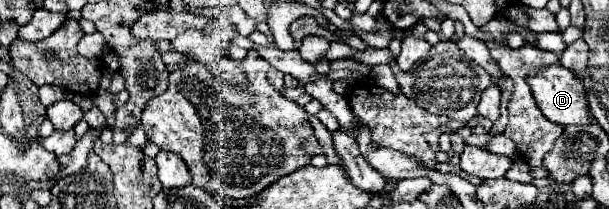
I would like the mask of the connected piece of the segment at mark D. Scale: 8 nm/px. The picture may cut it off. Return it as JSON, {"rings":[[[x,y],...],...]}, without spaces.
{"rings":[[[551,64],[545,66],[541,70],[533,70],[527,76],[527,84],[533,92],[533,98],[539,106],[539,110],[543,112],[543,116],[555,124],[561,126],[569,126],[569,124],[591,124],[591,112],[587,106],[587,98],[585,98],[585,90],[579,78],[575,78],[575,74],[567,68],[563,68],[561,64]]]}

